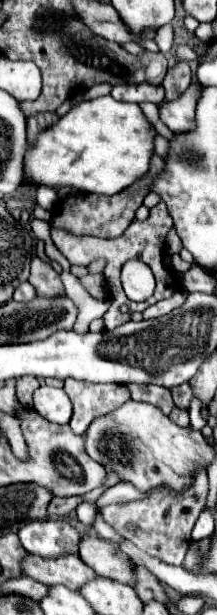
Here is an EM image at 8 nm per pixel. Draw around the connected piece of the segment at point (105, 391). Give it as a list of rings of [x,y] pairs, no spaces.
[[[66,379],[64,391],[74,403],[74,415],[70,421],[70,427],[74,433],[82,435],[92,419],[102,417],[106,413],[112,413],[118,409],[126,399],[130,399],[130,393],[122,385],[96,385],[96,383],[84,383],[76,379]]]

